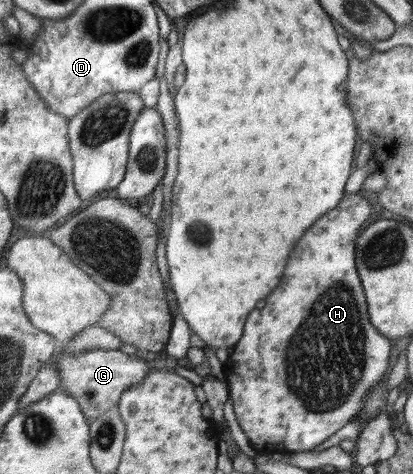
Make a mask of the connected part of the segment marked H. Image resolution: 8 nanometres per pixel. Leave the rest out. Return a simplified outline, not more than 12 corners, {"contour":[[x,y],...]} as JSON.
{"contour":[[345,192],[222,366],[258,453],[310,452],[392,368]]}

